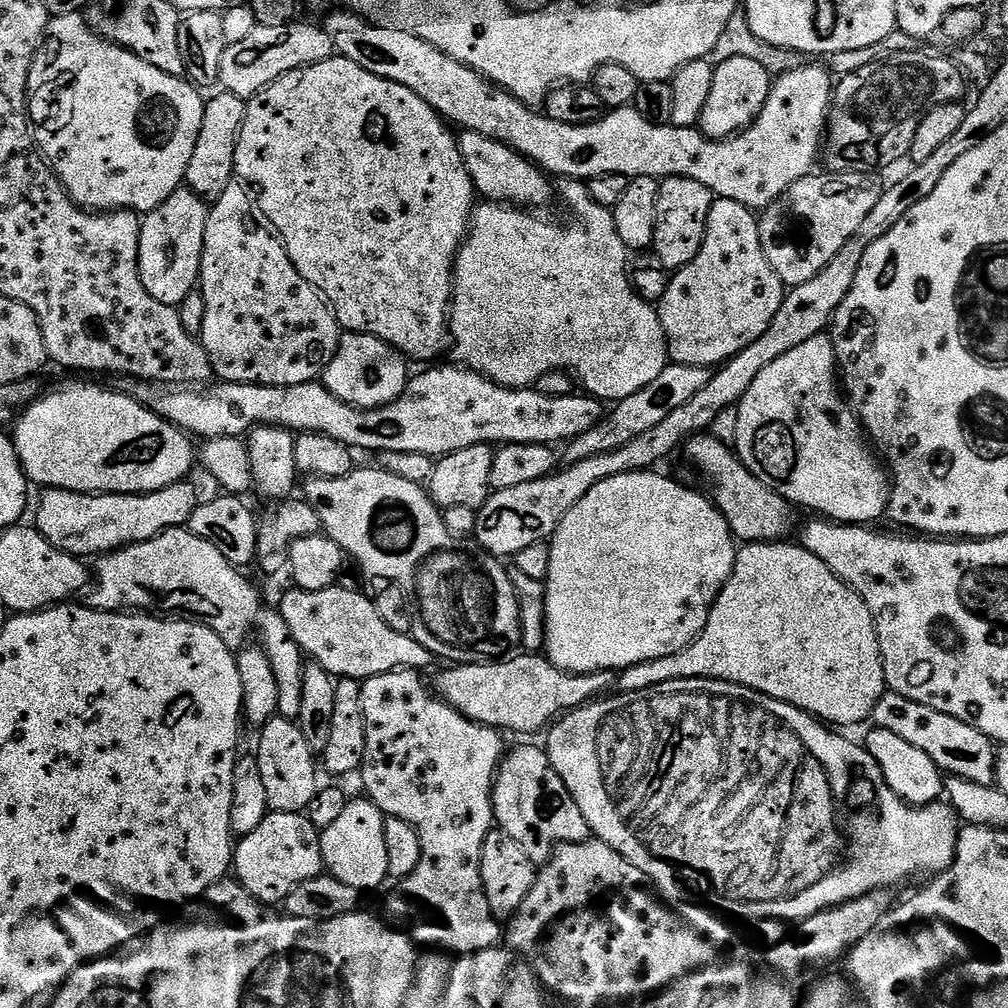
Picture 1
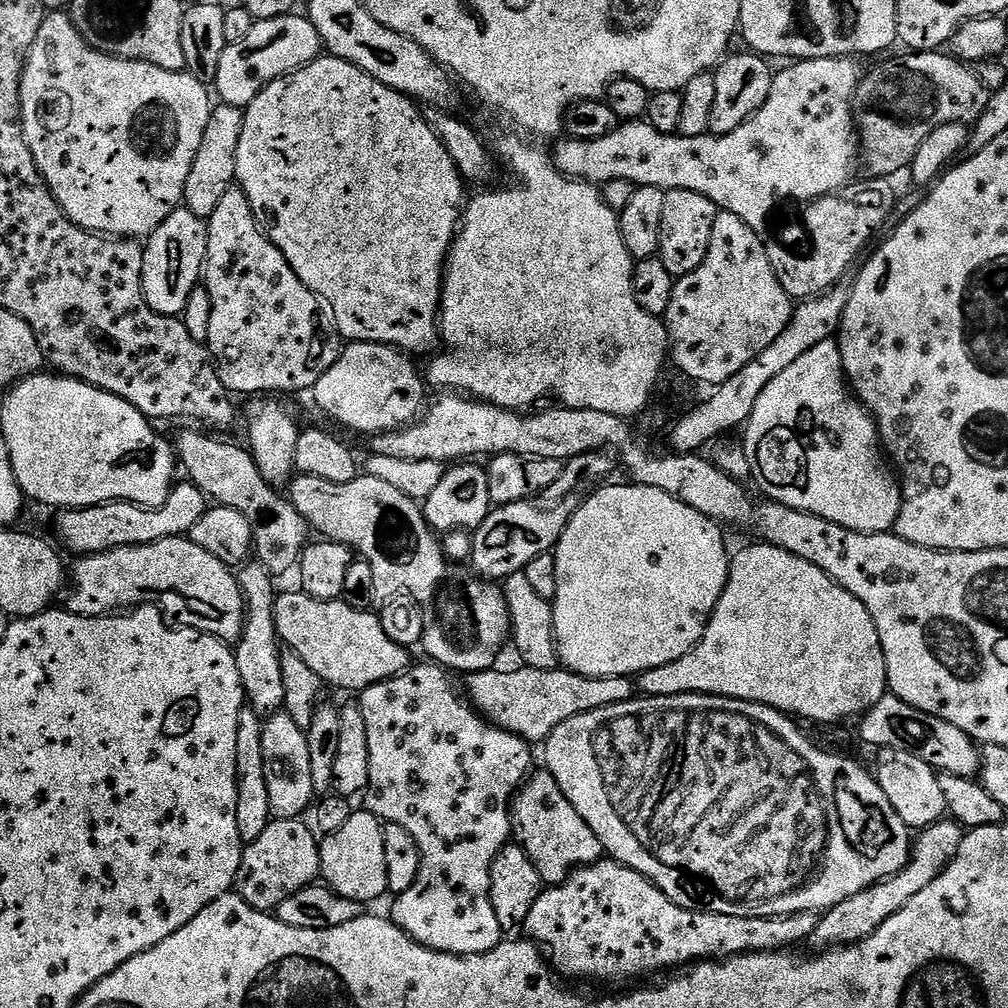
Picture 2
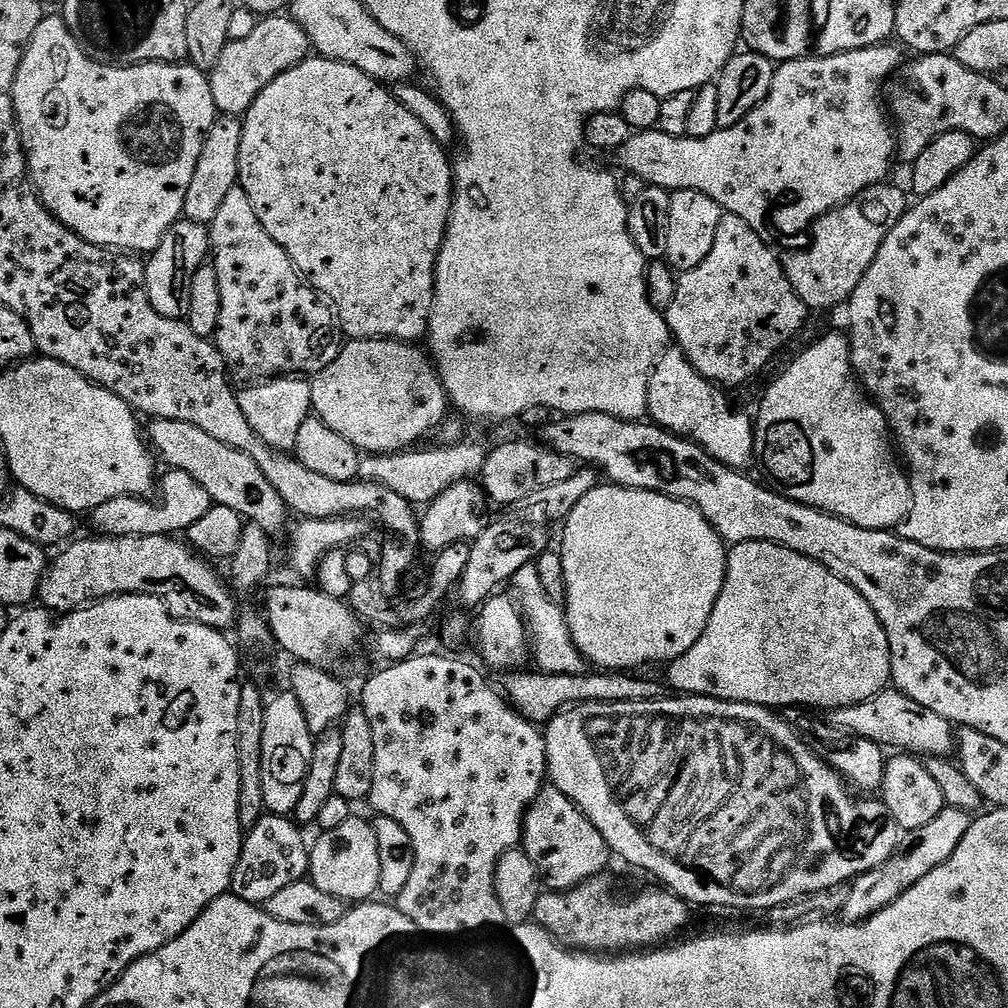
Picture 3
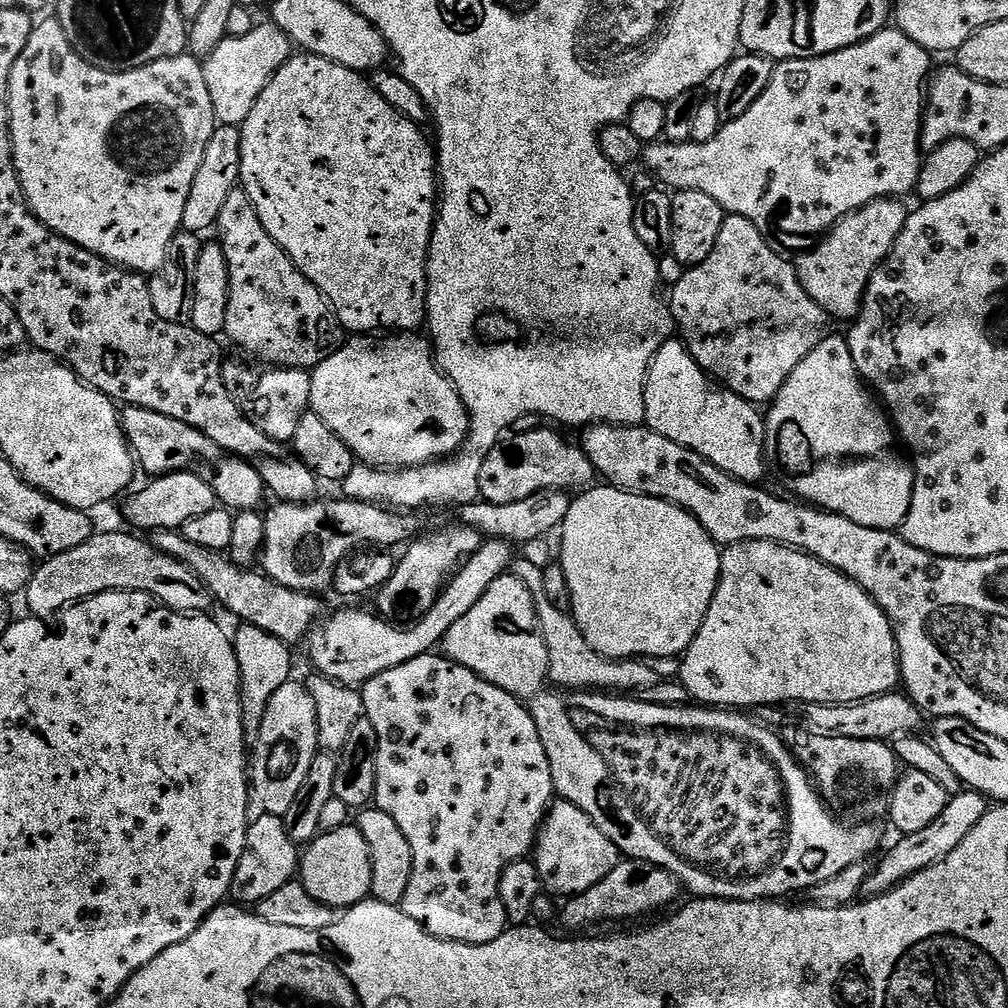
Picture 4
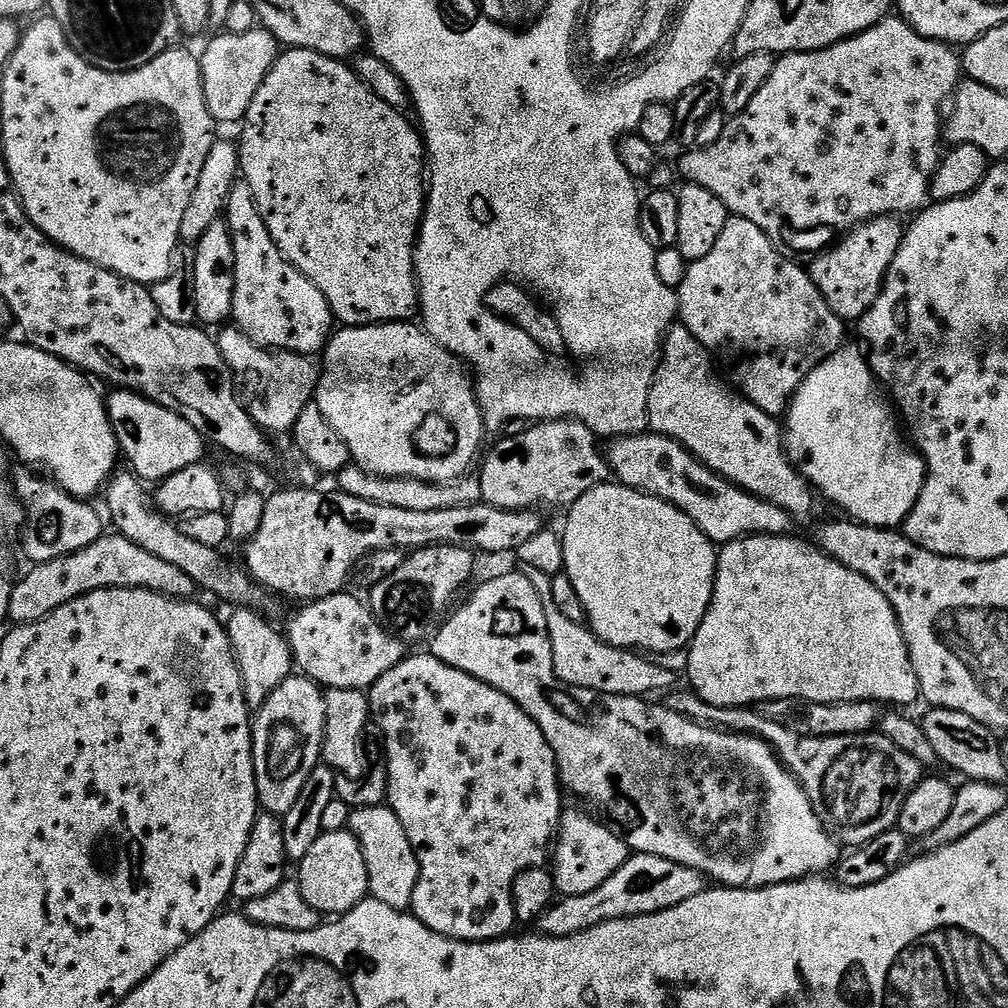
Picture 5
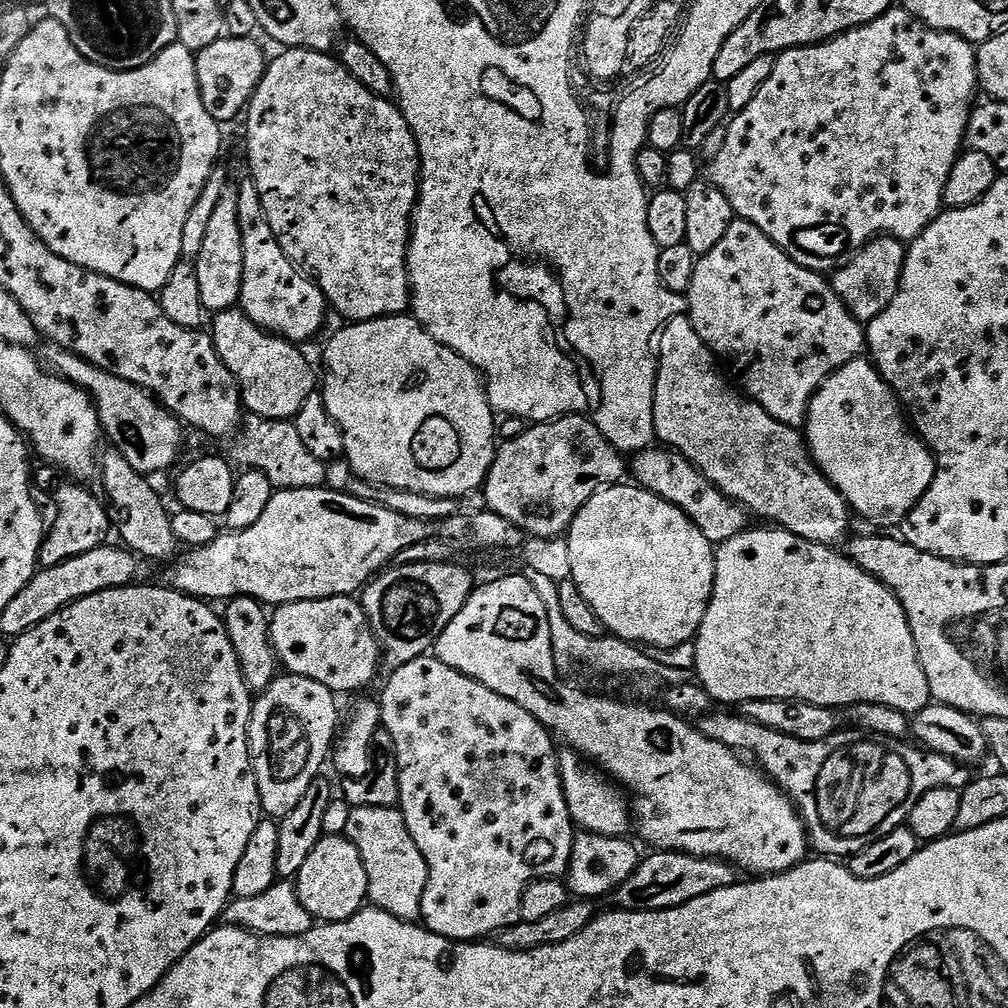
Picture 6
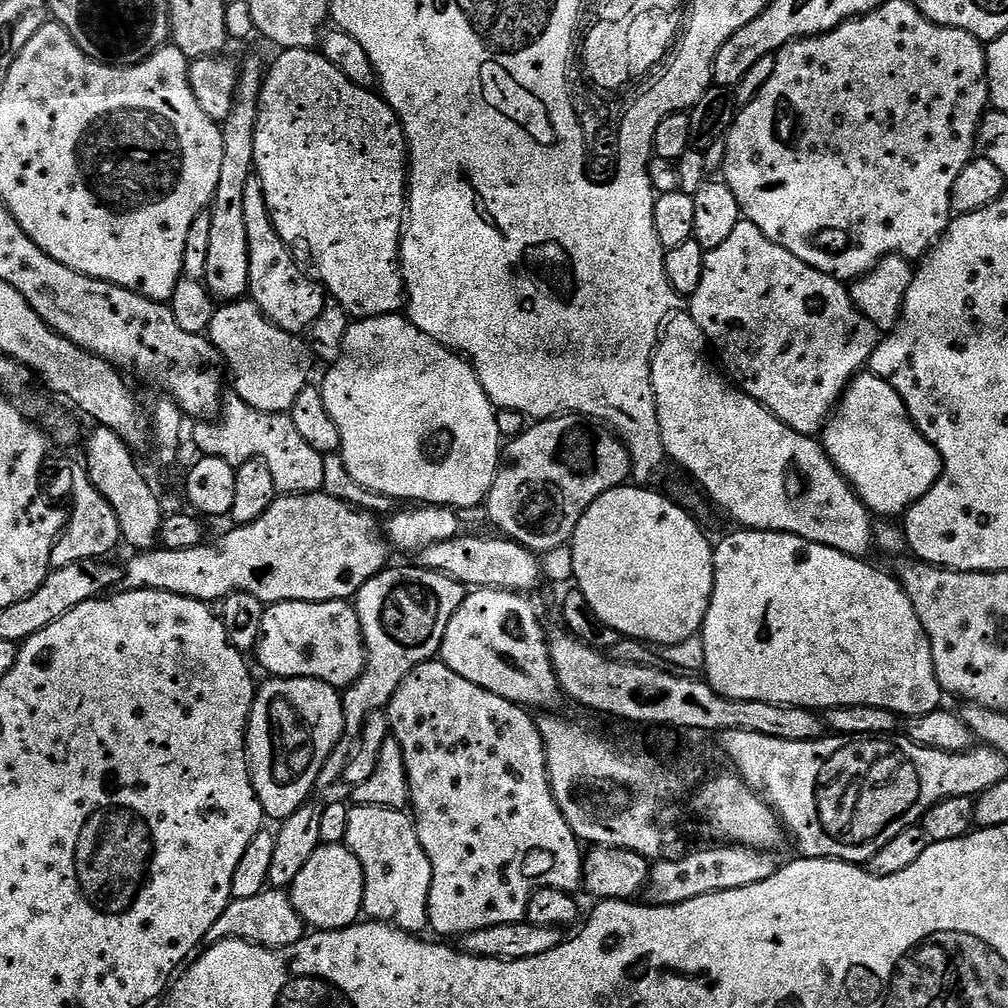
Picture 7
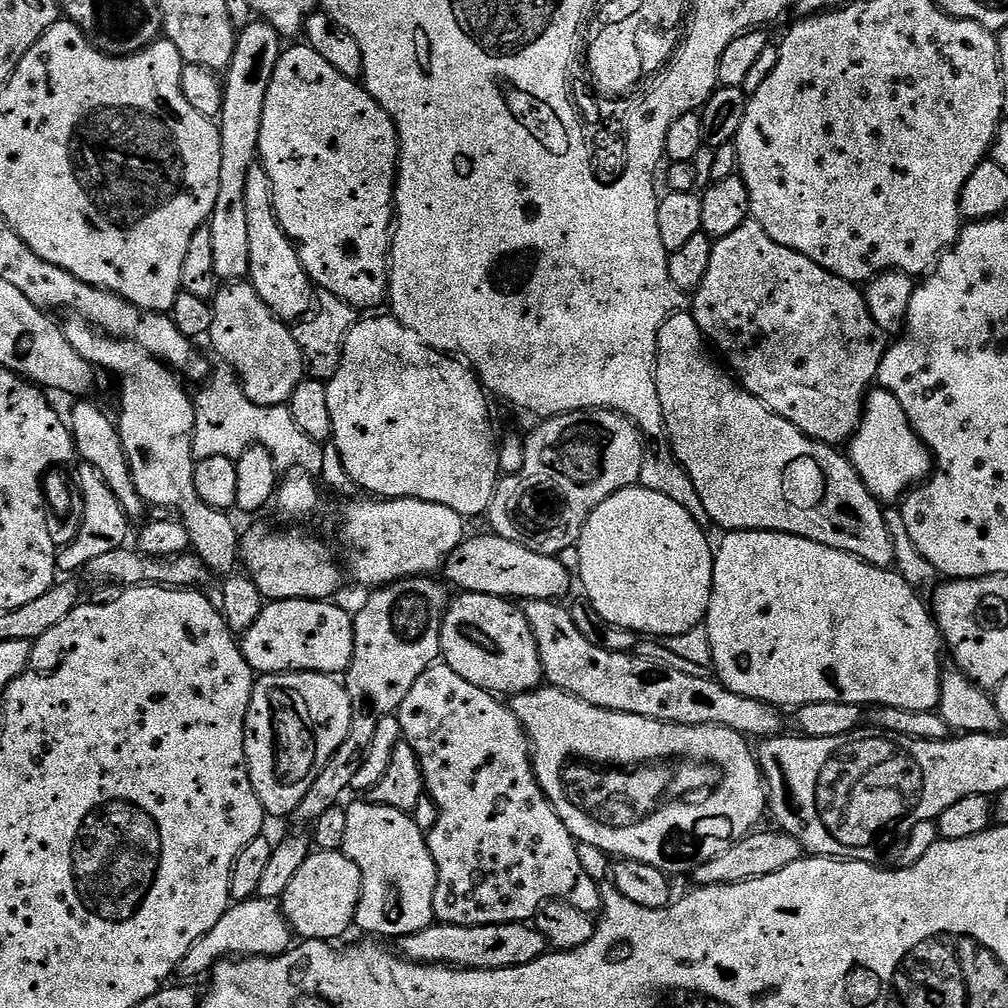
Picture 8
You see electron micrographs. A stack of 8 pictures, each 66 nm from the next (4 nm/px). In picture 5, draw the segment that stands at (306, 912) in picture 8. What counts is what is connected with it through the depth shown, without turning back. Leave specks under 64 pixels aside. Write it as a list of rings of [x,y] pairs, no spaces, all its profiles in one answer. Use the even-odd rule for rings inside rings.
[[[322,832],[306,856],[299,860],[298,868],[302,898],[325,917],[339,918],[369,895],[366,858],[362,858],[362,846],[353,832]]]

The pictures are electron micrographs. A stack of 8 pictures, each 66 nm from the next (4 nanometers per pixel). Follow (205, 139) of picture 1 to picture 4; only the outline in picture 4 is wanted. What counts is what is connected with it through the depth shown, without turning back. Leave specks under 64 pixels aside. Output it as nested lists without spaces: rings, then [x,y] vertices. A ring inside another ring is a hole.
[[[220,124],[206,142],[206,154],[202,154],[202,166],[194,174],[194,186],[190,186],[190,198],[186,198],[186,210],[182,213],[185,232],[204,234],[207,228],[216,228],[226,197],[238,187],[242,166],[242,134],[234,124]]]

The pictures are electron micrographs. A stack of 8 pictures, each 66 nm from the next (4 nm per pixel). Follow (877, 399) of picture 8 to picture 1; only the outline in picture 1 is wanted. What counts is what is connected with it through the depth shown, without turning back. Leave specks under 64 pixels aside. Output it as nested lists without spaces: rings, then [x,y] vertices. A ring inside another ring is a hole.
[[[831,335],[810,338],[810,342],[802,342],[802,346],[794,346],[794,350],[770,362],[770,366],[758,374],[735,411],[736,455],[745,462],[756,460],[755,471],[763,474],[767,483],[774,486],[781,501],[788,503],[789,500],[800,508],[809,508],[817,517],[849,526],[872,526],[875,520],[885,519],[890,477],[866,443],[866,433],[842,395]]]

